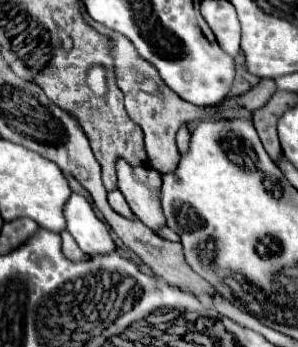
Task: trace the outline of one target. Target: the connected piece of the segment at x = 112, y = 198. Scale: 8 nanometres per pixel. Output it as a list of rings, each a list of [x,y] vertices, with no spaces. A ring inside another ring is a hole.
[[[113,190],[113,192],[109,192],[109,204],[111,204],[111,208],[117,212],[117,214],[121,214],[121,216],[125,216],[125,218],[135,218],[135,214],[131,214],[131,208],[127,206],[127,202],[125,202],[125,198],[123,198],[123,194],[119,194],[119,190]]]

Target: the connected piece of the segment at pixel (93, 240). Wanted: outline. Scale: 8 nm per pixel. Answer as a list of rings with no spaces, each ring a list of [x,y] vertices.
[[[71,194],[65,204],[65,220],[69,234],[89,258],[95,254],[113,254],[117,250],[107,226],[95,216],[91,204],[83,196]]]

